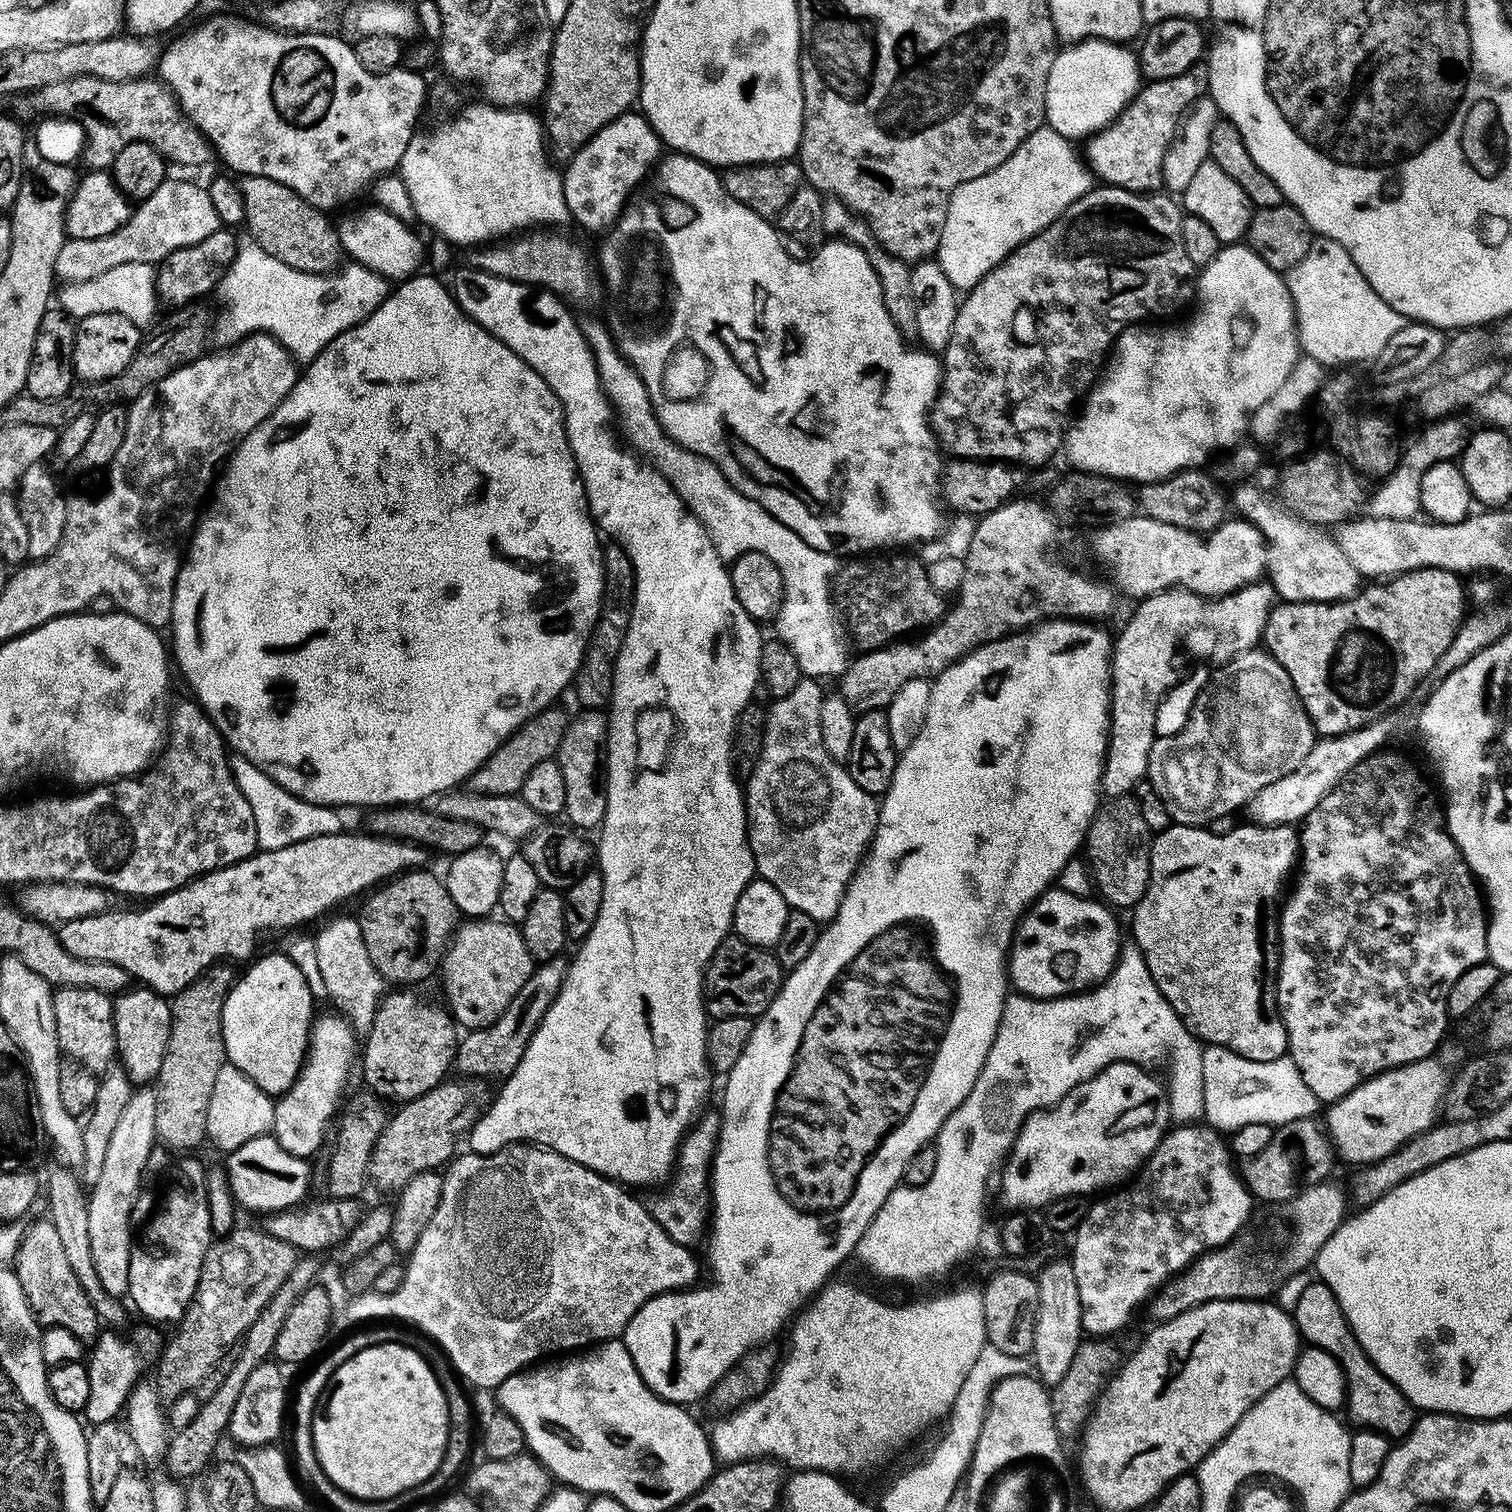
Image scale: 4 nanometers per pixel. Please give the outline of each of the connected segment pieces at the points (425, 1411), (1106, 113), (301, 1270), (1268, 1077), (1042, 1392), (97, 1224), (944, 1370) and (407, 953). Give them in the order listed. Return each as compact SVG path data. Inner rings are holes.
M383 1342L371 1344L366 1350L354 1354L354 1358L342 1362L342 1366L338 1366L338 1370L334 1370L334 1374L328 1379L328 1384L324 1388L324 1393L328 1395L328 1401L325 1403L325 1406L328 1407L328 1469L324 1473L341 1490L356 1496L359 1500L389 1500L422 1482L426 1482L426 1478L430 1478L430 1474L434 1474L434 1470L438 1470L448 1441L450 1400L444 1397L444 1388L440 1385L435 1370L414 1349L407 1348L404 1344L383 1344Z
M1081 40L1079 44L1061 47L1050 66L1046 82L1044 97L1047 127L1053 128L1058 134L1068 137L1073 142L1079 141L1079 136L1087 138L1100 129L1107 128L1142 87L1137 53L1128 48L1131 47L1110 40Z
M304 1254L297 1257L295 1265L290 1274L283 1280L282 1286L274 1294L261 1314L251 1324L251 1328L242 1338L237 1358L229 1368L226 1376L218 1388L201 1403L198 1417L185 1428L179 1429L170 1439L168 1444L168 1455L166 1457L167 1472L173 1479L187 1480L198 1473L201 1474L211 1465L213 1454L220 1442L221 1436L227 1431L228 1422L236 1406L238 1396L242 1392L244 1382L260 1364L265 1363L273 1355L274 1342L277 1341L278 1332L282 1330L282 1323L294 1303L315 1284L319 1279L320 1259L314 1254Z
M1205 1047L1198 1088L1204 1091L1203 1119L1221 1134L1234 1133L1242 1126L1250 1126L1250 1122L1279 1126L1317 1115L1316 1096L1302 1082L1302 1074L1298 1074L1298 1066L1294 1066L1289 1055L1276 1061L1258 1062L1247 1060L1227 1047Z
M1030 1374L1008 1376L1000 1380L992 1388L988 1412L984 1415L982 1430L969 1464L966 1480L969 1495L977 1496L996 1468L1024 1455L1040 1456L1052 1465L1061 1467L1064 1464L1061 1443L1063 1441L1054 1422L1049 1389Z
M148 1086L137 1087L130 1102L126 1102L126 1111L110 1137L110 1147L102 1162L102 1174L90 1188L92 1196L90 1194L87 1197L90 1254L94 1256L94 1271L98 1274L98 1282L102 1282L102 1290L106 1290L108 1296L124 1298L128 1295L130 1254L134 1247L132 1207L140 1194L140 1179L146 1173L148 1158L157 1140L155 1091Z
M829 1283L816 1293L814 1299L795 1317L792 1328L792 1349L788 1357L783 1357L774 1382L769 1384L761 1396L756 1396L747 1404L740 1405L727 1418L720 1418L710 1428L710 1443L713 1457L721 1465L736 1464L740 1460L753 1458L771 1458L783 1462L792 1470L815 1470L817 1472L864 1472L883 1460L888 1460L907 1440L912 1440L923 1428L931 1426L935 1420L943 1421L951 1413L954 1402L962 1390L962 1382L966 1382L966 1374L978 1362L978 1354L986 1346L986 1322L982 1314L983 1291L977 1288L956 1288L953 1292L944 1292L933 1300L924 1300L920 1307L916 1304L886 1304L876 1296L855 1288L852 1284Z
M408 870L381 883L367 897L369 900L361 906L358 913L362 942L366 942L366 954L370 954L370 962L374 962L380 977L392 986L416 986L412 984L426 979L435 968L437 971L441 967L452 933L458 927L458 913L454 898L450 898L448 893L447 883L441 877L439 880L434 873L424 871Z

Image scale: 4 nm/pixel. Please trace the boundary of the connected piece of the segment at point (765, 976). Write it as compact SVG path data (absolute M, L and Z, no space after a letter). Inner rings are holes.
M730 934L714 950L704 968L704 1010L713 1021L722 1018L759 1018L772 1004L786 979L775 951Z

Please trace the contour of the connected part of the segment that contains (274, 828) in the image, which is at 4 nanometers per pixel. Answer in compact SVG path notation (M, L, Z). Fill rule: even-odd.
M233 759L232 773L236 775L238 790L242 790L242 794L256 812L254 830L256 843L261 849L281 848L290 846L294 842L302 842L306 838L333 835L331 807L312 804L308 800L303 800L301 796L290 794L283 786L275 784L261 765L251 764L249 760Z

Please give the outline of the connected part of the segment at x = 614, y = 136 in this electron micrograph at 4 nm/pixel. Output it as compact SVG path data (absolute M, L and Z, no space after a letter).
M639 111L623 112L614 122L602 126L602 130L598 130L598 134L587 140L567 161L568 169L563 169L564 197L569 217L592 232L603 233L611 229L624 205L657 167L662 156L660 148L660 137Z

